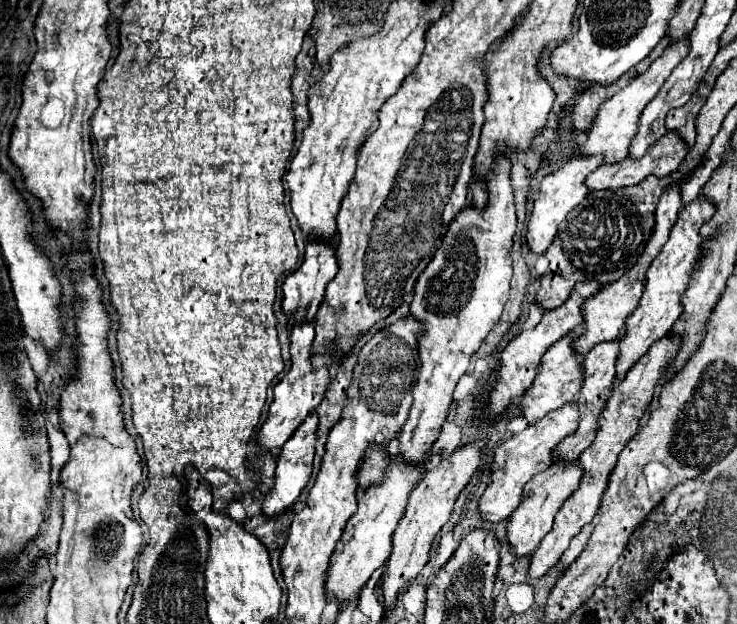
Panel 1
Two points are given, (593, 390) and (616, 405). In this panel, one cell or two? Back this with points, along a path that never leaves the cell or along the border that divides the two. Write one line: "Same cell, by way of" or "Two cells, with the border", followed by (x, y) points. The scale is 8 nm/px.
Two cells, with the border (578, 459), (593, 443), (594, 437), (597, 435), (598, 421), (601, 419), (602, 409), (605, 409), (606, 401), (610, 398), (610, 393), (617, 380)

